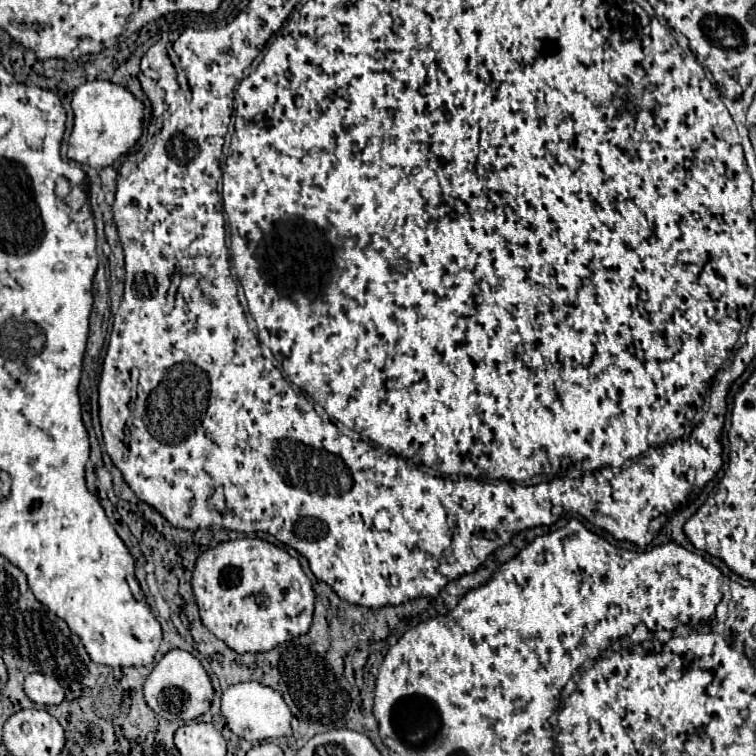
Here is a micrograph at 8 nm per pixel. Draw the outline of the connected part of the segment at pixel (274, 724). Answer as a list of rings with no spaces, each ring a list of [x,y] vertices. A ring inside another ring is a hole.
[[[257,681],[237,683],[223,689],[221,695],[221,713],[227,721],[227,727],[245,741],[261,741],[261,739],[275,739],[285,737],[291,733],[291,711],[285,705],[283,697]]]

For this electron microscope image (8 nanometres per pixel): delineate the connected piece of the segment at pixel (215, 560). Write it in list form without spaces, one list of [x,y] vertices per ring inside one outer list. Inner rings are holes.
[[[259,537],[225,541],[201,553],[191,585],[203,625],[239,655],[269,651],[311,627],[315,593],[309,577],[295,557]]]

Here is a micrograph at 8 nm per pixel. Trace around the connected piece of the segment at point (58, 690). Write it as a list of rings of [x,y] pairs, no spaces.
[[[31,673],[25,679],[25,693],[37,705],[59,705],[65,697],[63,687],[57,679],[43,673]]]

